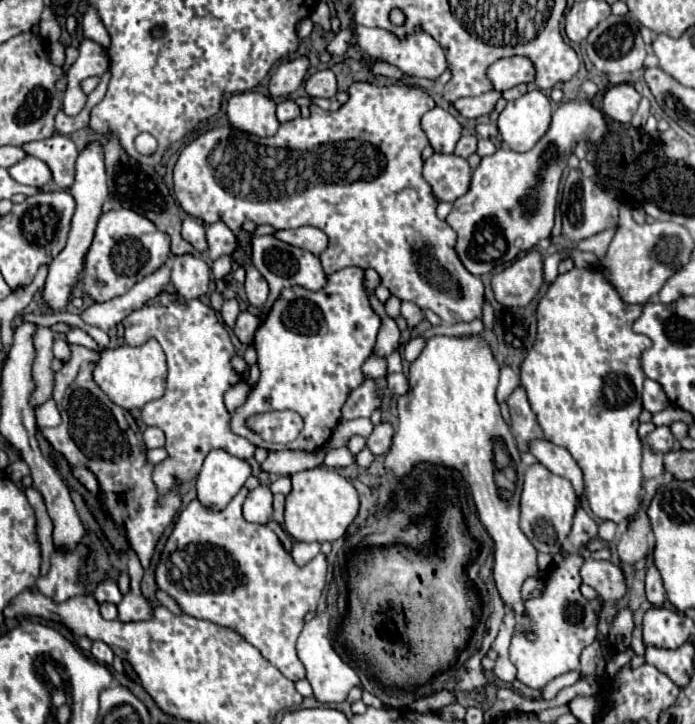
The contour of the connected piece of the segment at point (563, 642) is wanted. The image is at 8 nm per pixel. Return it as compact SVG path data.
M566 555L562 563L552 565L546 571L546 589L542 597L526 601L528 615L534 623L538 639L528 641L522 633L514 633L510 643L510 661L518 669L516 679L528 687L542 689L554 677L578 671L582 649L596 639L596 613L600 607L600 599L586 601L580 595L582 579L578 571L582 563L584 559L580 555Z

